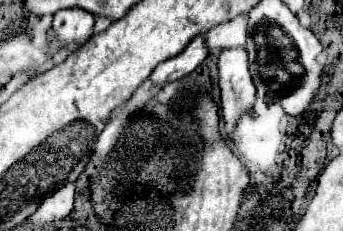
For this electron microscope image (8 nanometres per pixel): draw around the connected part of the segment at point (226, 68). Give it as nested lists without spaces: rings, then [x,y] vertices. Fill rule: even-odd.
[[[241,46],[235,48],[223,48],[219,54],[219,88],[221,88],[221,114],[225,118],[225,130],[231,136],[233,128],[237,126],[239,118],[243,112],[251,110],[253,100],[255,100],[255,86],[249,74],[249,62],[247,62],[247,52]]]

